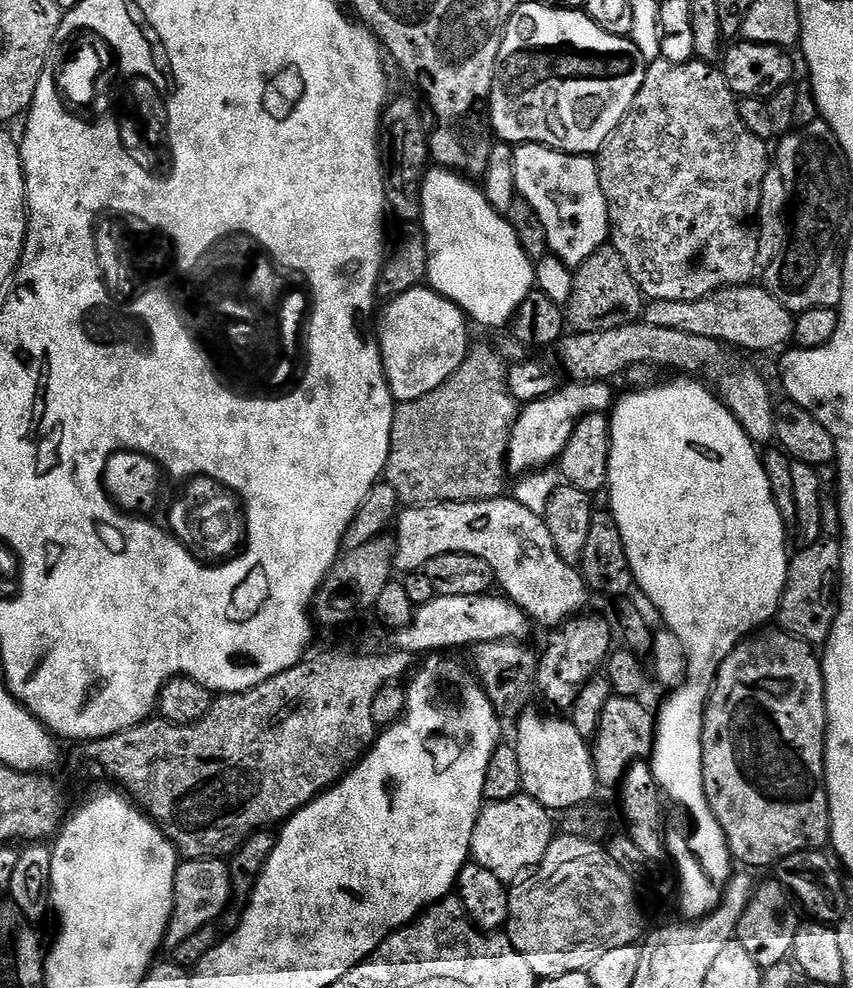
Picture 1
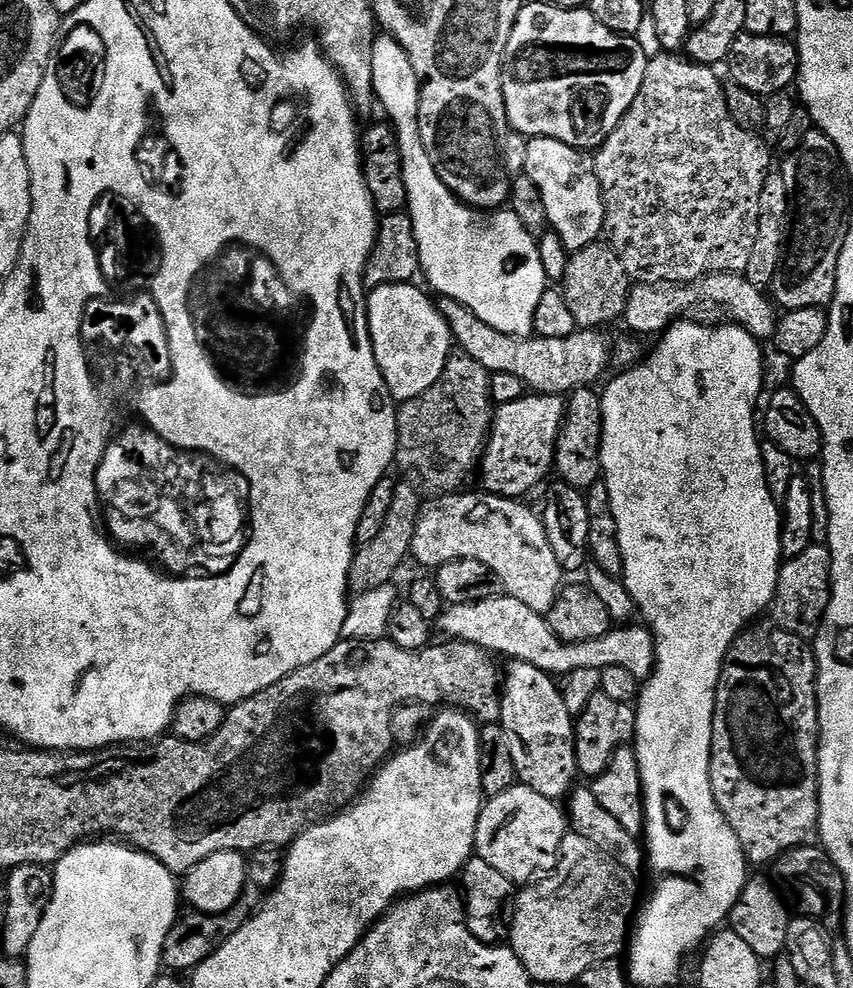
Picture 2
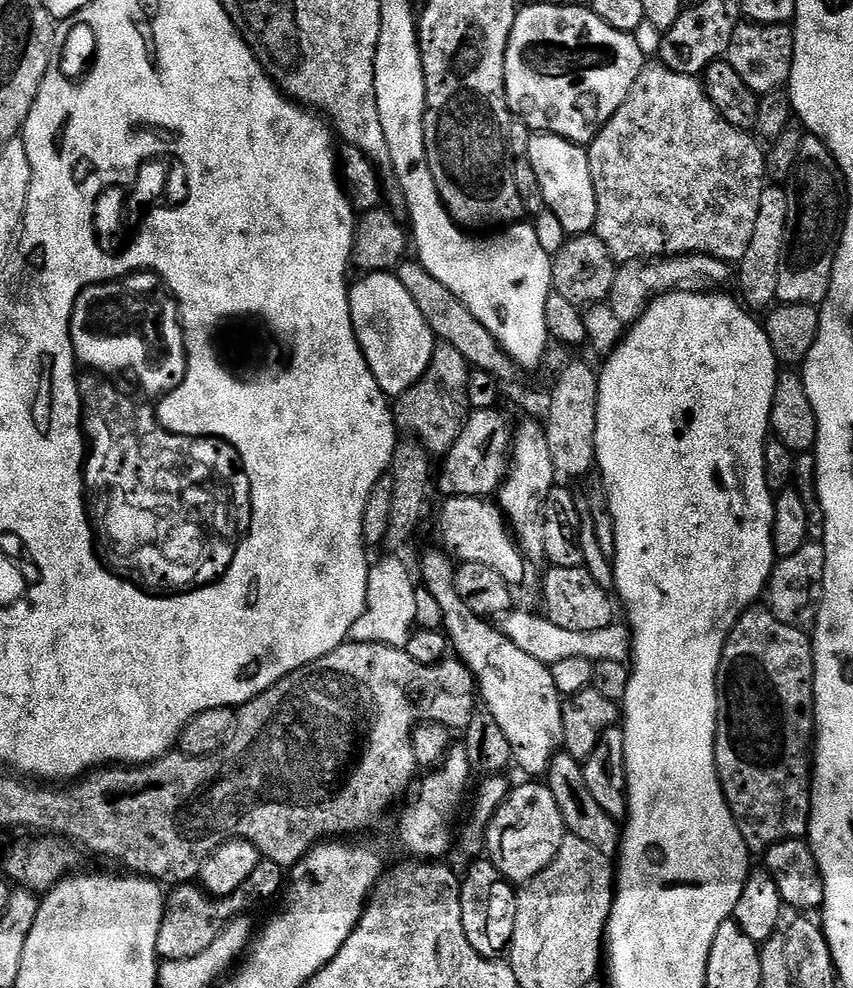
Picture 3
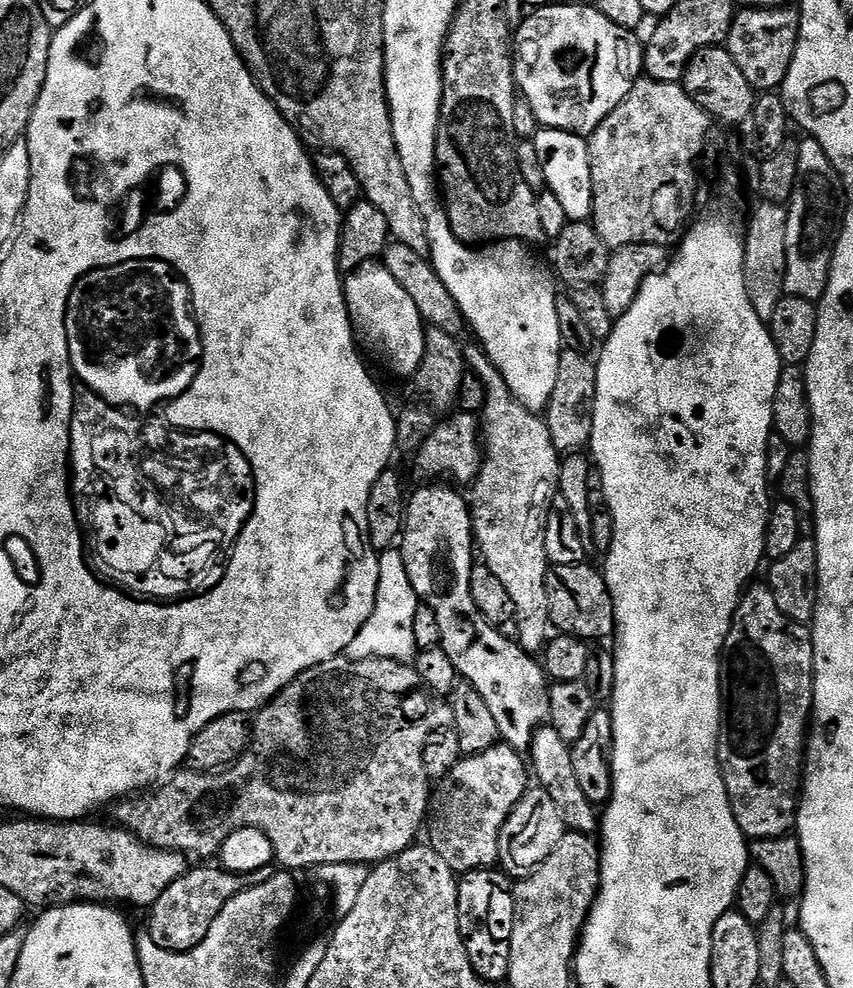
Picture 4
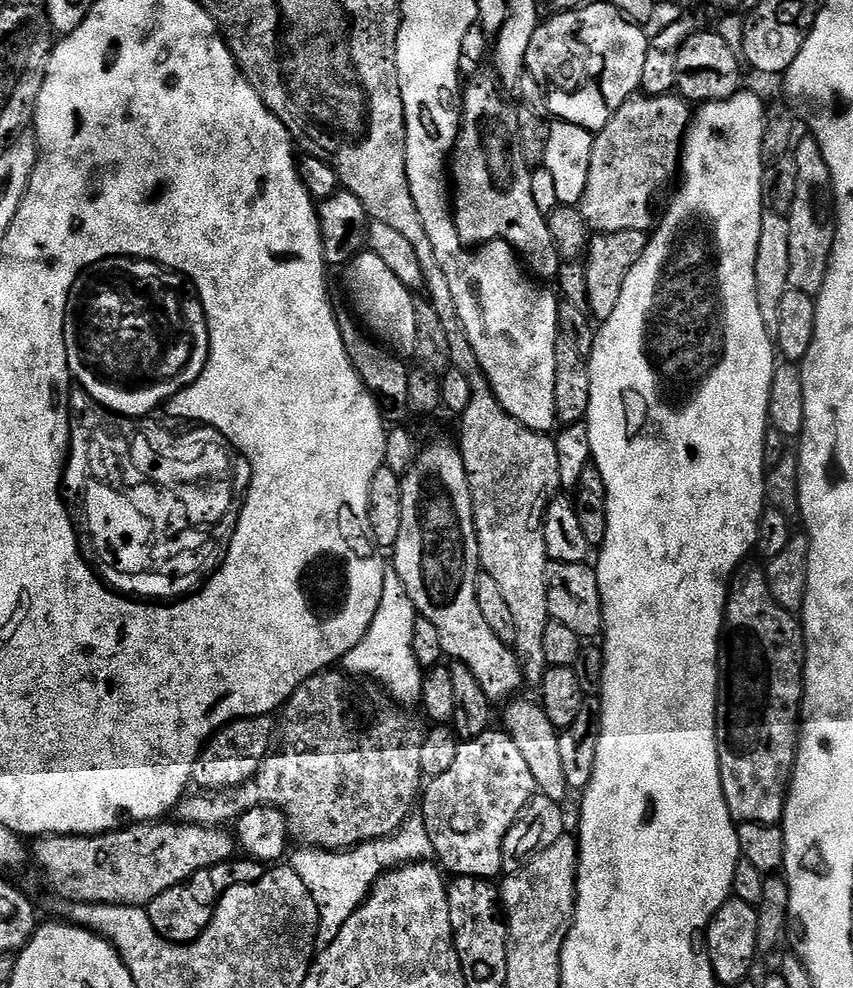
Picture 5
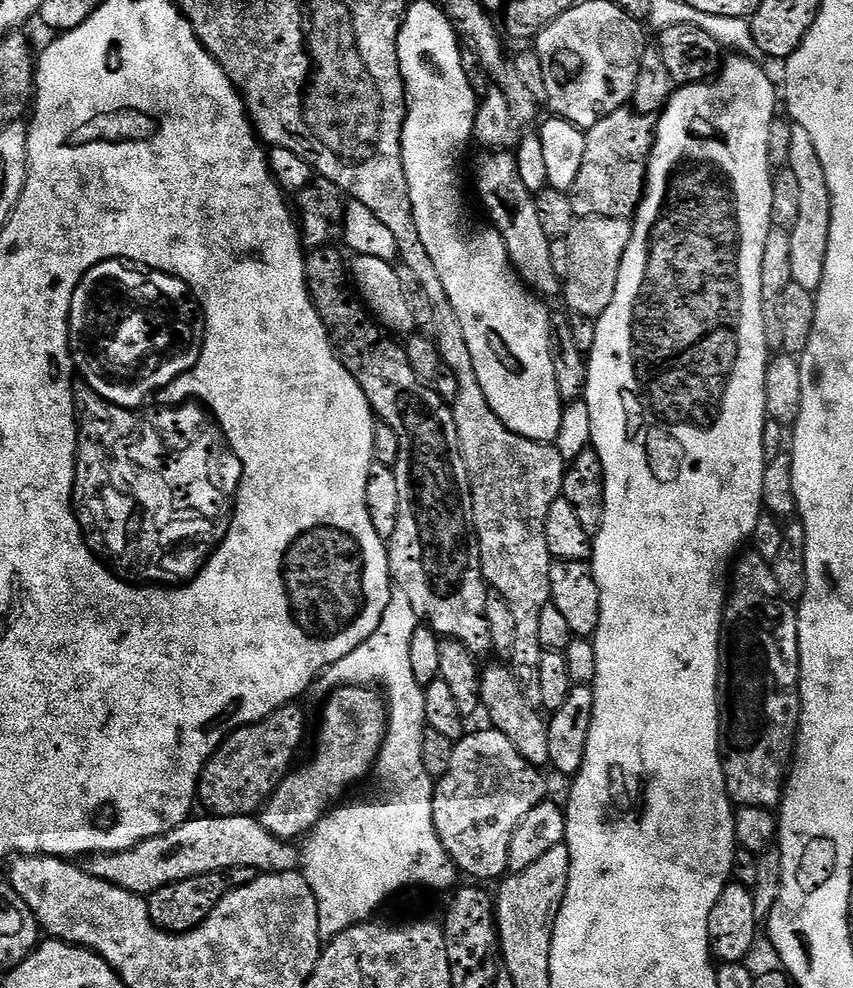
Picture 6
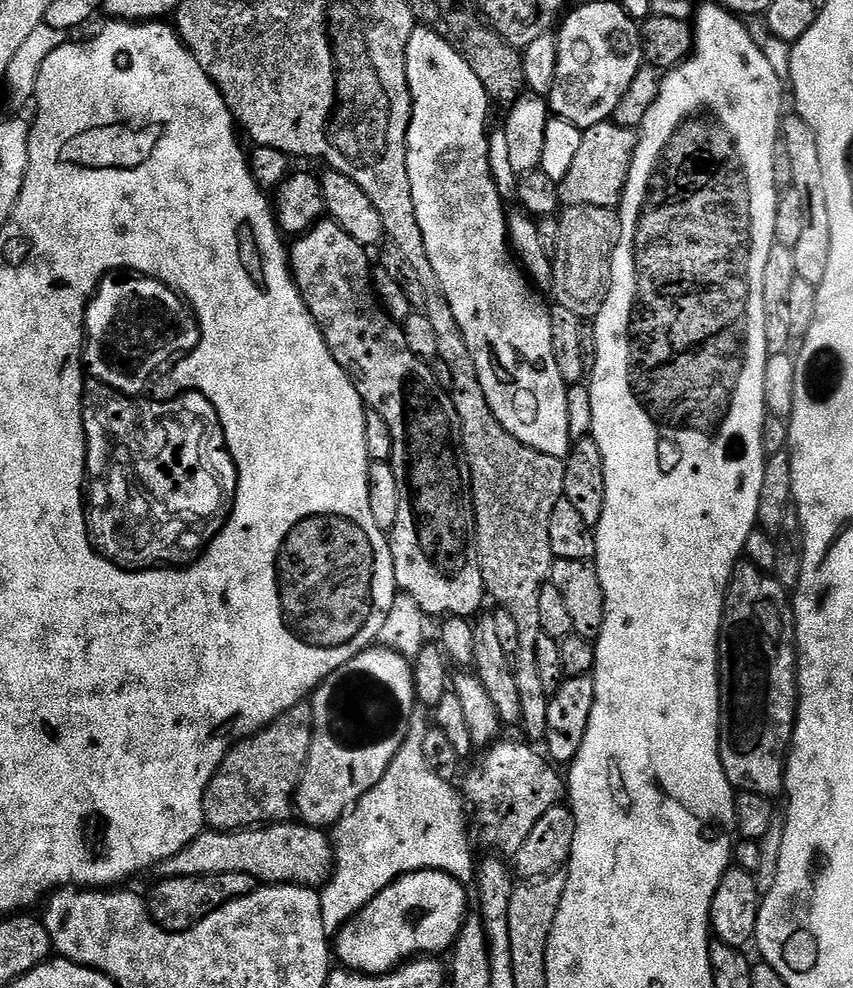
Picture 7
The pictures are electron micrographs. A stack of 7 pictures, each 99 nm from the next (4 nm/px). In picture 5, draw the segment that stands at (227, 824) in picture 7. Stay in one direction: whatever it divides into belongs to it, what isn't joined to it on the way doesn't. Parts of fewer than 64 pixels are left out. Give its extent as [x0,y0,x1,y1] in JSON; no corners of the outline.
[192,715,274,792]

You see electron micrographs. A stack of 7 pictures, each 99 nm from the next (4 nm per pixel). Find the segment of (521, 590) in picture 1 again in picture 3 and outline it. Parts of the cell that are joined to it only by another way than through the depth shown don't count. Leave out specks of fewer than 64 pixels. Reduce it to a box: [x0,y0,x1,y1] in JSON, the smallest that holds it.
[436,496,529,586]

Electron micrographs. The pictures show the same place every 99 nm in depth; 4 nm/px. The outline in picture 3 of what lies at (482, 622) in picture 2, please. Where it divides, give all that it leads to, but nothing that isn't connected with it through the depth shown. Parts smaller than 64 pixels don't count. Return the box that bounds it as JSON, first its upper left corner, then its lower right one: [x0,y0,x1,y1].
[502,610,632,666]

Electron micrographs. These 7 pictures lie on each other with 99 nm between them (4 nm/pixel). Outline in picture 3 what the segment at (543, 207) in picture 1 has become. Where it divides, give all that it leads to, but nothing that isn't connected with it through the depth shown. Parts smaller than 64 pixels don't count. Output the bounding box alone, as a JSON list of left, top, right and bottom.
[526,134,598,237]

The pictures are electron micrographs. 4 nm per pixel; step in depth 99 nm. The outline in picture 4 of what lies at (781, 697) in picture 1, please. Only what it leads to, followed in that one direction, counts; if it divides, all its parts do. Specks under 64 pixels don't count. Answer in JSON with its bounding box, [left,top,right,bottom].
[716,583,814,841]

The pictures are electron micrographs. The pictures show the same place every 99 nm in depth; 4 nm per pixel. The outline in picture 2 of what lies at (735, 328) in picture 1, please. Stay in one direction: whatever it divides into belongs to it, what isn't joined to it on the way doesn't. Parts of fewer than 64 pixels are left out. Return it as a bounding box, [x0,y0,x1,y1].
[622,272,778,342]

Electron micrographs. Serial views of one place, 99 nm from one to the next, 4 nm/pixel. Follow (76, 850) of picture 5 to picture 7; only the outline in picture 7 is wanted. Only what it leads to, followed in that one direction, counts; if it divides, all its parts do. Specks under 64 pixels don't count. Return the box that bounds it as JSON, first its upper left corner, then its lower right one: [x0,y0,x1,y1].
[159,822,334,889]

